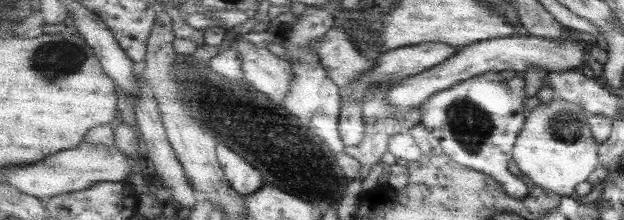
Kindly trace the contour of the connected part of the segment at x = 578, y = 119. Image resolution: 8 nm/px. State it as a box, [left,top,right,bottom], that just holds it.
[514,100,600,198]

